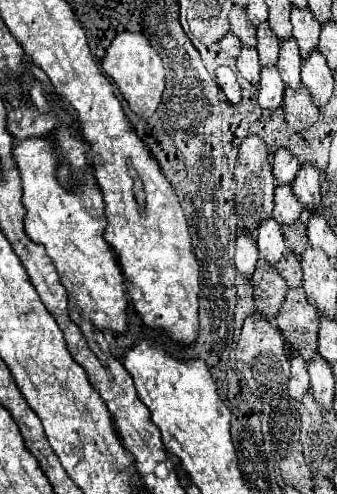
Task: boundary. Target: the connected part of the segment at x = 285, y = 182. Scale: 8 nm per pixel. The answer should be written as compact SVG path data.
M281 148L281 150L275 152L275 156L273 156L273 176L275 176L275 182L279 186L291 186L295 176L297 176L297 170L299 170L299 162L289 150Z

